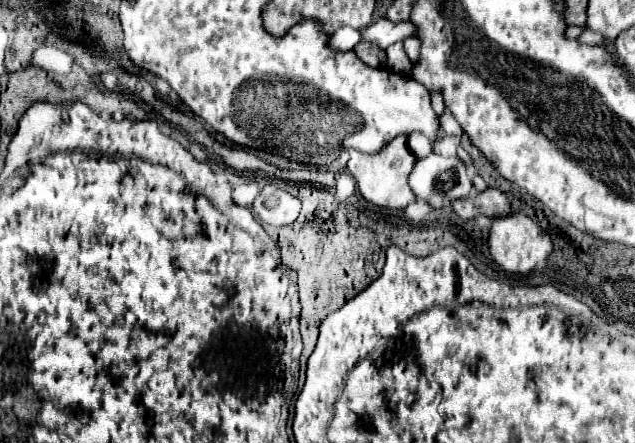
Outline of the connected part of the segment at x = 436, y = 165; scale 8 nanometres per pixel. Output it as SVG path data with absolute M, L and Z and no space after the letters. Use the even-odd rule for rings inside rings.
M433 152L427 158L419 160L415 164L415 170L411 172L411 190L413 190L413 194L421 200L427 200L433 208L441 208L441 206L449 204L451 200L467 196L471 192L471 188L473 188L473 184L467 176L465 164L457 156L445 158L445 156Z

